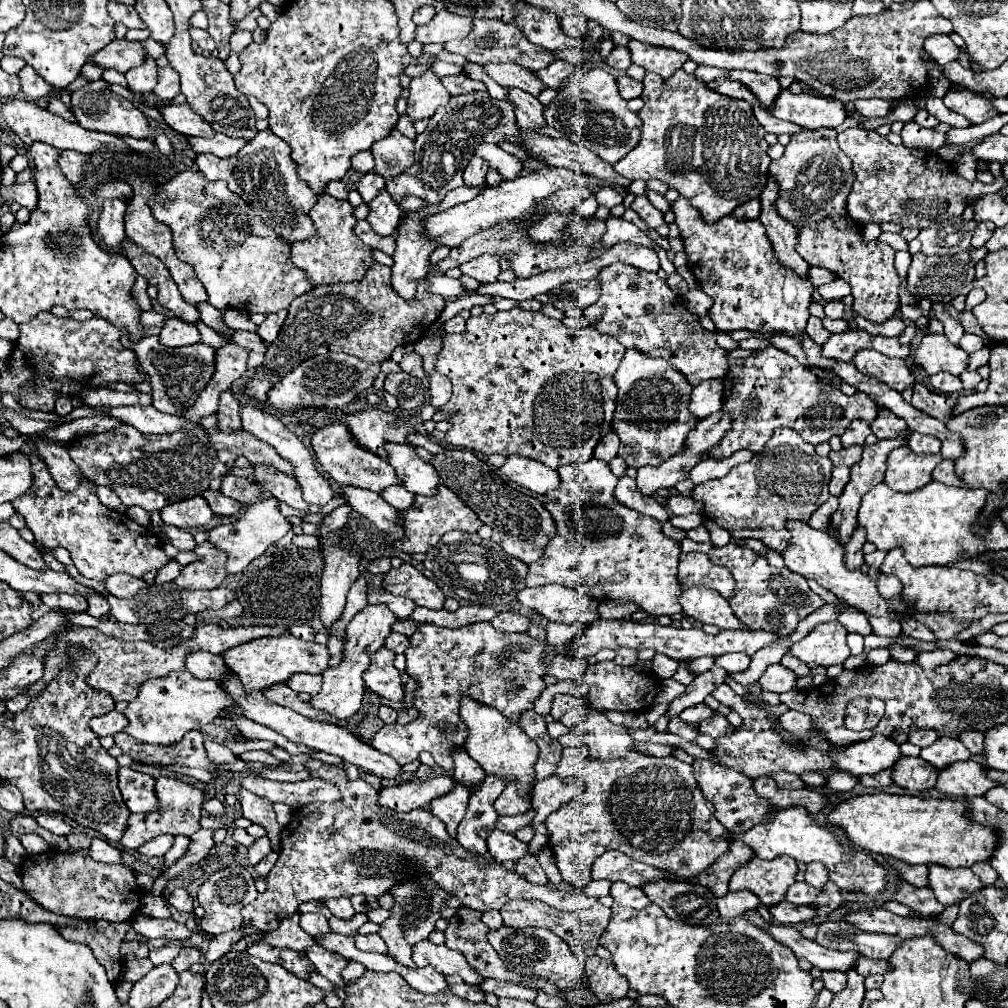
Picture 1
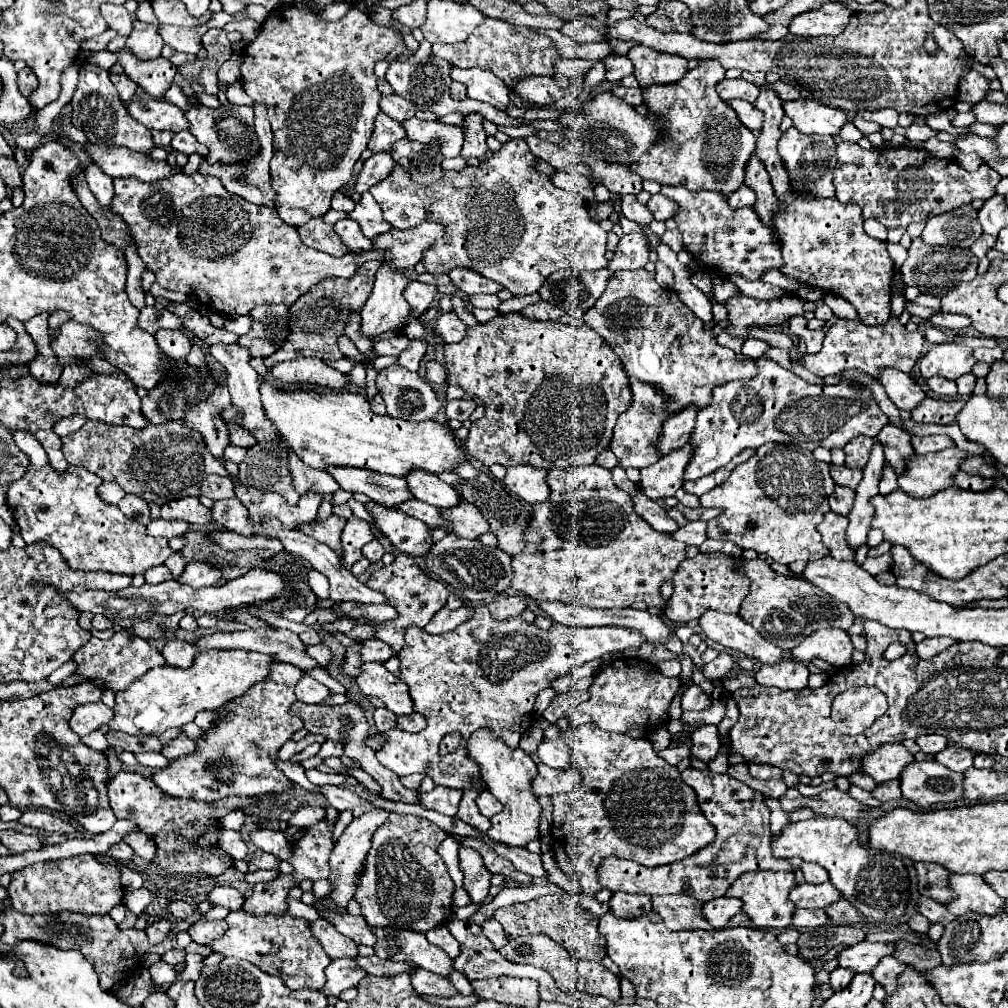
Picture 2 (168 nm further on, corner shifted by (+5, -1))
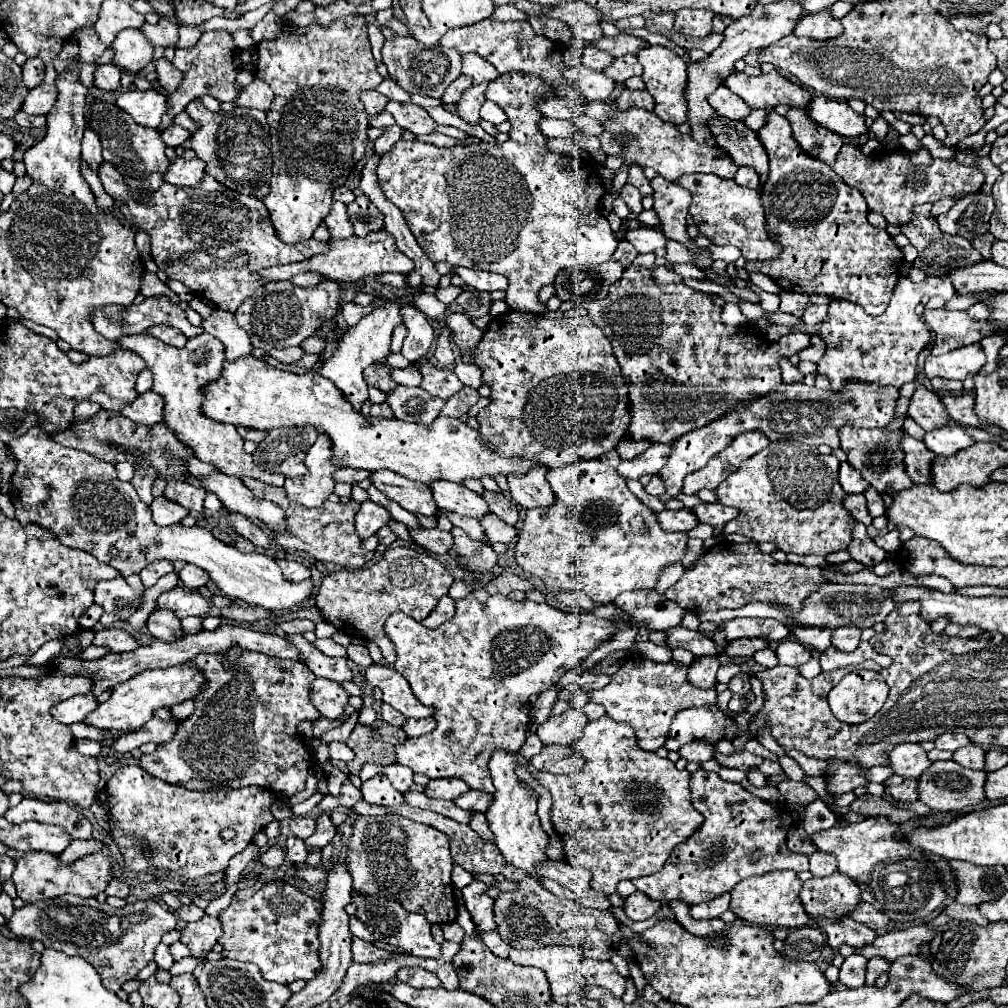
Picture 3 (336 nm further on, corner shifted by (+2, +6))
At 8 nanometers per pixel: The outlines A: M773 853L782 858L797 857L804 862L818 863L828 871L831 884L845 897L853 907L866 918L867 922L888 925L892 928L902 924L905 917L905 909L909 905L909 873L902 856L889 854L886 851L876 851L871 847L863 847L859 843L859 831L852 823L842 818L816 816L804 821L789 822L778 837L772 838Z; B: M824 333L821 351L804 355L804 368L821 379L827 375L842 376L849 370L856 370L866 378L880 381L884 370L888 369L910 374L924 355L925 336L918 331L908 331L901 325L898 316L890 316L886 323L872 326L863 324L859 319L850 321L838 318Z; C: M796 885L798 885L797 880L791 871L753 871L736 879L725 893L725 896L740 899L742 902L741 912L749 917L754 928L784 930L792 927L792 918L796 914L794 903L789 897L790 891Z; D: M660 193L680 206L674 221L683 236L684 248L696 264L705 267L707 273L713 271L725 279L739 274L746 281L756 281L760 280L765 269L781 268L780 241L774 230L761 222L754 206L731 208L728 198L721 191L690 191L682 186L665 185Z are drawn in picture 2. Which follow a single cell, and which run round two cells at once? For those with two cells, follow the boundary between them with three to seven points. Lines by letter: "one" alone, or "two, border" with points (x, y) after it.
A: one
B: one
C: one
D: one

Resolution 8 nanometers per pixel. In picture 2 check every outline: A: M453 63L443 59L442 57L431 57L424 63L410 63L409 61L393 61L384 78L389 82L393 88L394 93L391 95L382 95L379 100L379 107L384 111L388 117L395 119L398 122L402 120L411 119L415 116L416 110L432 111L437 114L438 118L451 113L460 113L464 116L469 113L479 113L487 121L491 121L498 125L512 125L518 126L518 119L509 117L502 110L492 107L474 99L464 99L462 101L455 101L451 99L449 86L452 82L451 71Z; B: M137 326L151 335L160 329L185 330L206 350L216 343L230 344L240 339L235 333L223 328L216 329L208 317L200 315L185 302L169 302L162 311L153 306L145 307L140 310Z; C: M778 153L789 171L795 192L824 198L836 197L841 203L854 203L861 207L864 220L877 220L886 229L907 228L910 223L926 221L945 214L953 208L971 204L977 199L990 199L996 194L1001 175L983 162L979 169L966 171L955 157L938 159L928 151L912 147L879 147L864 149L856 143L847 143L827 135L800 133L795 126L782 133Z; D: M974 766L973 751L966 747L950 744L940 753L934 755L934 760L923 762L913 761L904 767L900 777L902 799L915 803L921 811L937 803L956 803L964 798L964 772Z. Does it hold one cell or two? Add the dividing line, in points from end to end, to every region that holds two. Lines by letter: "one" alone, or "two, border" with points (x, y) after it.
A: two, border (394, 93), (406, 98), (416, 109)
B: two, border (165, 309), (170, 310), (181, 320), (184, 329)
C: two, border (838, 141), (835, 148), (836, 163), (832, 171), (832, 185), (835, 196)
D: two, border (934, 760), (953, 771), (963, 773)

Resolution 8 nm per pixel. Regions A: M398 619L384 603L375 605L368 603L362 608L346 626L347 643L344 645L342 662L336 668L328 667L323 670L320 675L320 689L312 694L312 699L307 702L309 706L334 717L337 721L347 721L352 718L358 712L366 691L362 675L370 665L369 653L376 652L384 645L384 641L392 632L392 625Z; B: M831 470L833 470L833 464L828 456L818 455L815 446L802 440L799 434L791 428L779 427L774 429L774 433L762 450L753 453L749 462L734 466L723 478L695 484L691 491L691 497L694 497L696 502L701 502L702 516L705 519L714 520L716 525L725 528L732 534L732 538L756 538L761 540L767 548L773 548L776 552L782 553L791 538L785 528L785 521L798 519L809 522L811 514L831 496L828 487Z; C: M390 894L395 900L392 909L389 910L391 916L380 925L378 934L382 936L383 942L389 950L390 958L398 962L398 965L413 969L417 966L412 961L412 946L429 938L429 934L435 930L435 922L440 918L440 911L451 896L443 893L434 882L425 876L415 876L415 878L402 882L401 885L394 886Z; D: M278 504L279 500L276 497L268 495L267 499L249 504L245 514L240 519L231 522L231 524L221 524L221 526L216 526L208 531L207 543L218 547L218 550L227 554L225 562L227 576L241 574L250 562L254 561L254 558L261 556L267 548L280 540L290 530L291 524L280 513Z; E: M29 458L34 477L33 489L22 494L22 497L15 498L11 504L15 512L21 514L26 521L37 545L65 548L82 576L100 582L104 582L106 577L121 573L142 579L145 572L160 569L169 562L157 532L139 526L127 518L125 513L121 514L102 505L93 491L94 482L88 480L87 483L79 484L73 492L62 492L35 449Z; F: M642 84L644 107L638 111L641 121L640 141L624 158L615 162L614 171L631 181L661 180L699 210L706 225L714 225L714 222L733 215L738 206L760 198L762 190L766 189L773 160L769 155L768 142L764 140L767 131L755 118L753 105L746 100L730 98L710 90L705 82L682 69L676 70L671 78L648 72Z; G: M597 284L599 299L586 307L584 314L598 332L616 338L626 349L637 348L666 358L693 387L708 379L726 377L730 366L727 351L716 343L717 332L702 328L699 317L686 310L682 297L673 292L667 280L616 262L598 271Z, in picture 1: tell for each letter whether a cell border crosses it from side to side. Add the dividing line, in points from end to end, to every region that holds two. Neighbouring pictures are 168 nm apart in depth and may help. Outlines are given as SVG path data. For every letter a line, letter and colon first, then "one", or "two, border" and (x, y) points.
A: one
B: one
C: one
D: one
E: one
F: one
G: one

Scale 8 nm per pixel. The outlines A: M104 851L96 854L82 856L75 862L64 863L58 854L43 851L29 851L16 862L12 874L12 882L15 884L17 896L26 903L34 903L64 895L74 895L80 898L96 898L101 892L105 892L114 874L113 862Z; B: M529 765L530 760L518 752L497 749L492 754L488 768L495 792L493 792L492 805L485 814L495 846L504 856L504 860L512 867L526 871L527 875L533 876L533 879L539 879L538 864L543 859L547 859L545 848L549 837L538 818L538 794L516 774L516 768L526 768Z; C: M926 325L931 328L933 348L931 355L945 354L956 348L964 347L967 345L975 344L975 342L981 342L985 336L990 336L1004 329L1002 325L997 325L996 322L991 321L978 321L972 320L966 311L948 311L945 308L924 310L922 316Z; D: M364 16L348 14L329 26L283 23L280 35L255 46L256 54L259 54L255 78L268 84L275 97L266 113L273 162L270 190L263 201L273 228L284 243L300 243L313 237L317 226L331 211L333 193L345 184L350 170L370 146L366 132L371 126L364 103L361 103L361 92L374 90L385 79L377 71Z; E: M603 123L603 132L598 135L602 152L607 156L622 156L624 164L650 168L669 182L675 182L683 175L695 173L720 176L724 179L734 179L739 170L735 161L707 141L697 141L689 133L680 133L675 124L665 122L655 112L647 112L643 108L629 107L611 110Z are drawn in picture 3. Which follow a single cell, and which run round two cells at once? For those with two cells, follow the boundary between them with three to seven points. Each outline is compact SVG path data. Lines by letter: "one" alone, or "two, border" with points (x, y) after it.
A: one
B: one
C: one
D: one
E: one

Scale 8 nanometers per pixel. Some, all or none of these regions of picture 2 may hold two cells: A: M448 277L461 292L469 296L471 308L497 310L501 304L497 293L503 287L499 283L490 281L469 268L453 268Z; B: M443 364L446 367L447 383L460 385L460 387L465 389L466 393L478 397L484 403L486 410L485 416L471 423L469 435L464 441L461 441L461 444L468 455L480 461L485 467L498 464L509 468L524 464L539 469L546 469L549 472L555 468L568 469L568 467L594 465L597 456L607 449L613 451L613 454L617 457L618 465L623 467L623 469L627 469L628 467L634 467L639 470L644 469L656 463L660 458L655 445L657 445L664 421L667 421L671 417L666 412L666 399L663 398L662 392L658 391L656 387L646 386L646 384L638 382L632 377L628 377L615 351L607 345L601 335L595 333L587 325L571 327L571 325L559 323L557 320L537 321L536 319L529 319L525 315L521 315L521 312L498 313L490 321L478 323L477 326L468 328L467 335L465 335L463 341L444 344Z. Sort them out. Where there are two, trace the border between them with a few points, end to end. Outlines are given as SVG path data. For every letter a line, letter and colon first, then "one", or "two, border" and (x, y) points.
A: two, border (496, 294), (476, 293), (469, 296)
B: two, border (629, 377), (632, 401), (615, 421), (609, 443), (610, 448)

